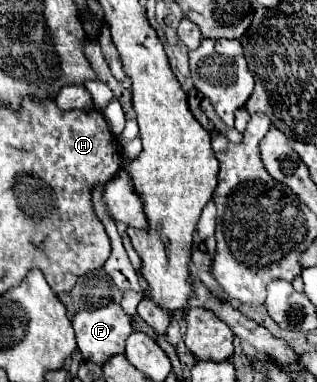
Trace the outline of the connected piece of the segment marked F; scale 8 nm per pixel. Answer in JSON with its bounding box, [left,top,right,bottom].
[72,303,132,365]

